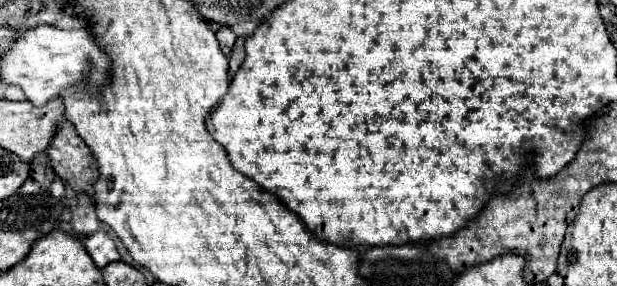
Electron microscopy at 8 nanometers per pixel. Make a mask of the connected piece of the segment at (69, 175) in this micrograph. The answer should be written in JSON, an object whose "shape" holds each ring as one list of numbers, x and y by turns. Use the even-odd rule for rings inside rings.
{"shape":[[67,120,57,126,57,132,45,152,49,154,55,174,73,190,85,192,91,188,97,178,97,166,91,160,91,152,83,146,75,128]]}

